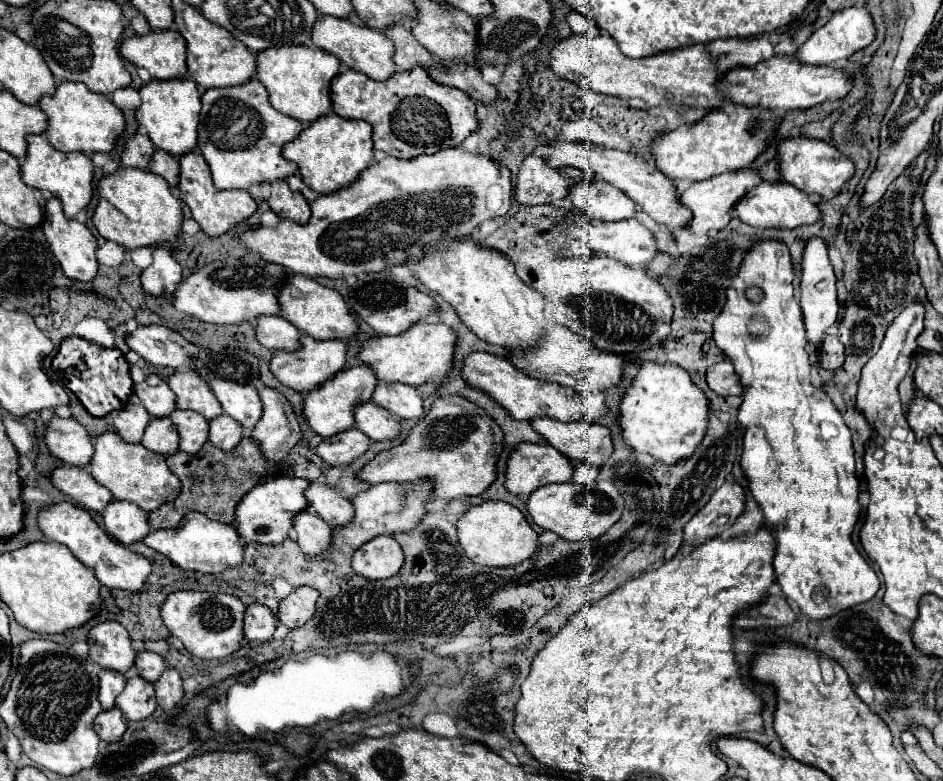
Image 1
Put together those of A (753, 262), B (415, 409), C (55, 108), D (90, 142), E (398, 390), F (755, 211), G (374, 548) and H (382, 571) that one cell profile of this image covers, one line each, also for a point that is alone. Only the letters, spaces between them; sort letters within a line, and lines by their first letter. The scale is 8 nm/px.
A
B E
C D
F
G H

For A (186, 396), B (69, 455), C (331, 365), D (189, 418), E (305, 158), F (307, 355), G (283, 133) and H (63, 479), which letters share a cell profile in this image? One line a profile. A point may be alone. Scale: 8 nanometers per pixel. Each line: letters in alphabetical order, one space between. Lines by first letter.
A
B
C F
D
E
G
H

